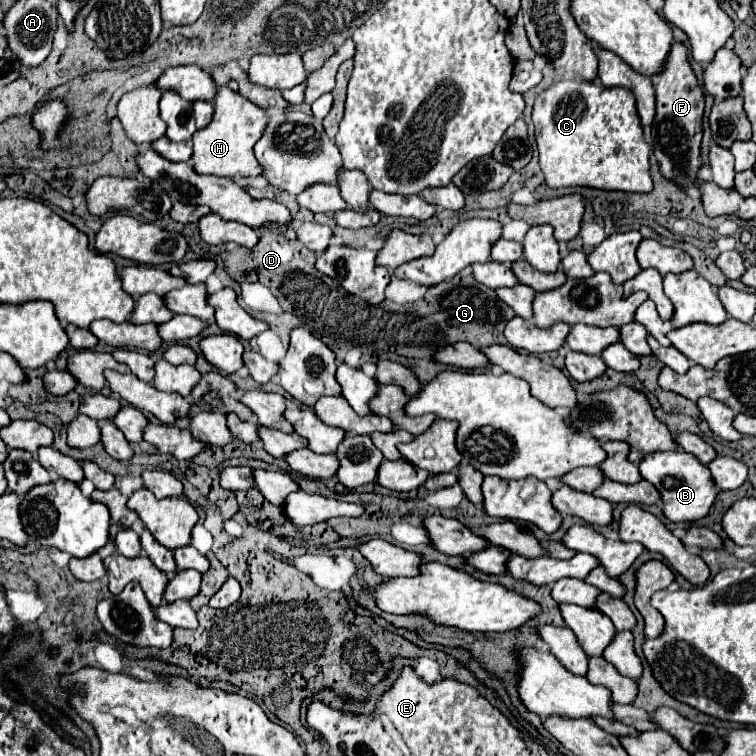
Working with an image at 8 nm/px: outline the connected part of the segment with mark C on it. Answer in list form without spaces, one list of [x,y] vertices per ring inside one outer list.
[[[567,77],[537,95],[533,105],[533,123],[539,147],[539,165],[549,187],[595,187],[635,193],[649,193],[653,189],[649,175],[651,147],[645,143],[635,97],[631,91],[623,87],[607,89],[603,85]]]

